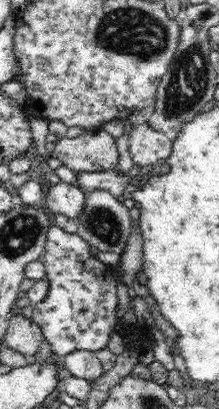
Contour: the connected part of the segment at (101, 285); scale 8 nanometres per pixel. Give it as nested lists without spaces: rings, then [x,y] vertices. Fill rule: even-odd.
[[[59,226],[49,228],[45,254],[40,258],[46,270],[45,279],[49,282],[47,295],[33,305],[32,320],[41,328],[43,337],[47,339],[53,353],[66,356],[73,351],[99,351],[105,349],[111,333],[117,325],[117,298],[118,272],[117,267],[107,267],[91,254],[89,244],[77,233],[67,233]]]

